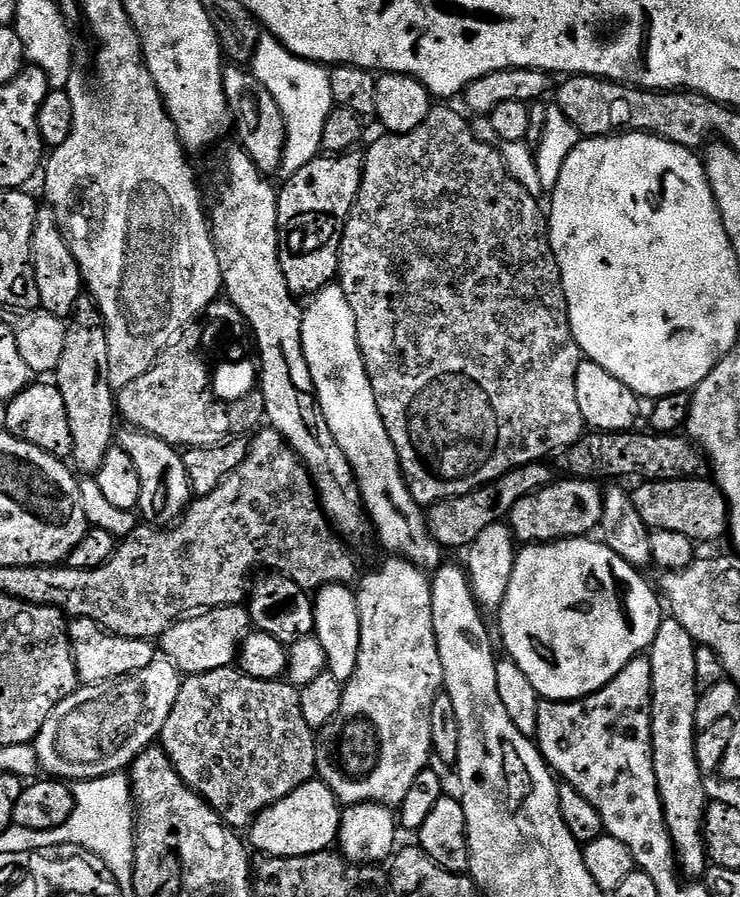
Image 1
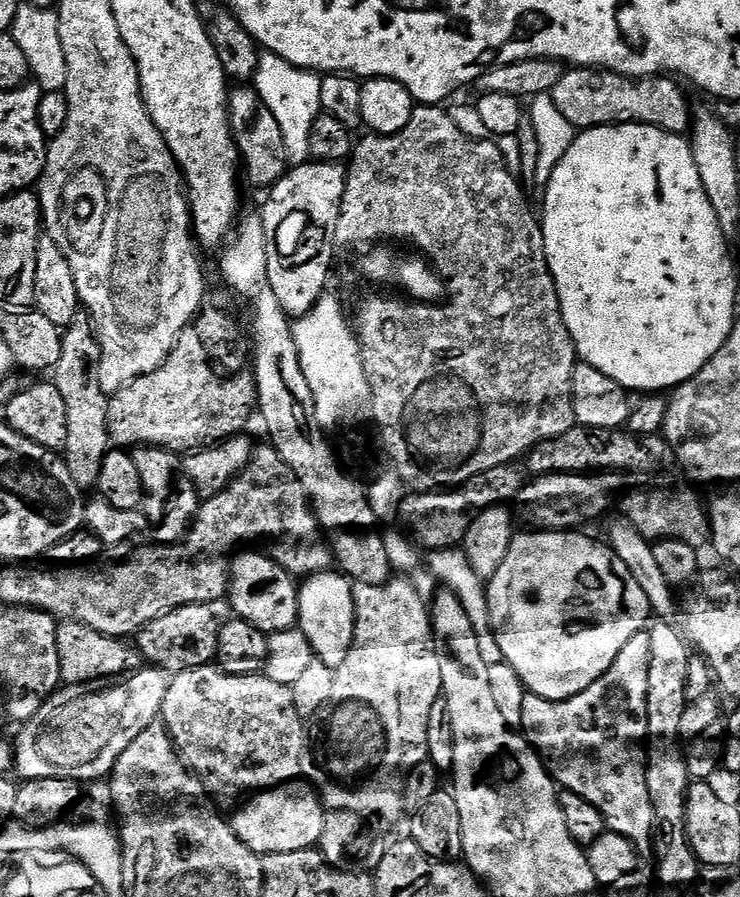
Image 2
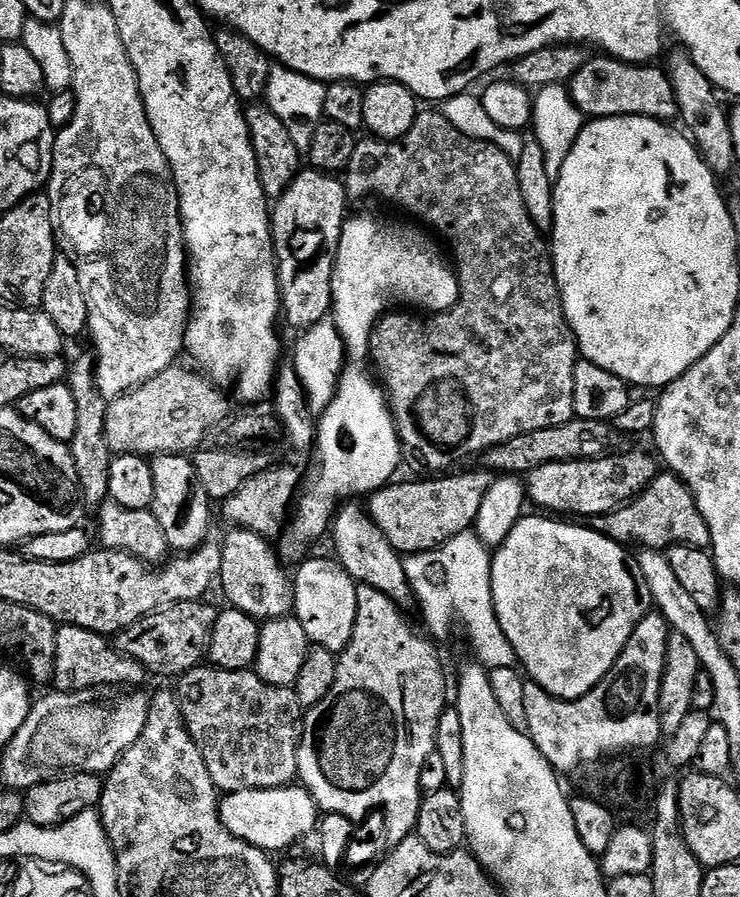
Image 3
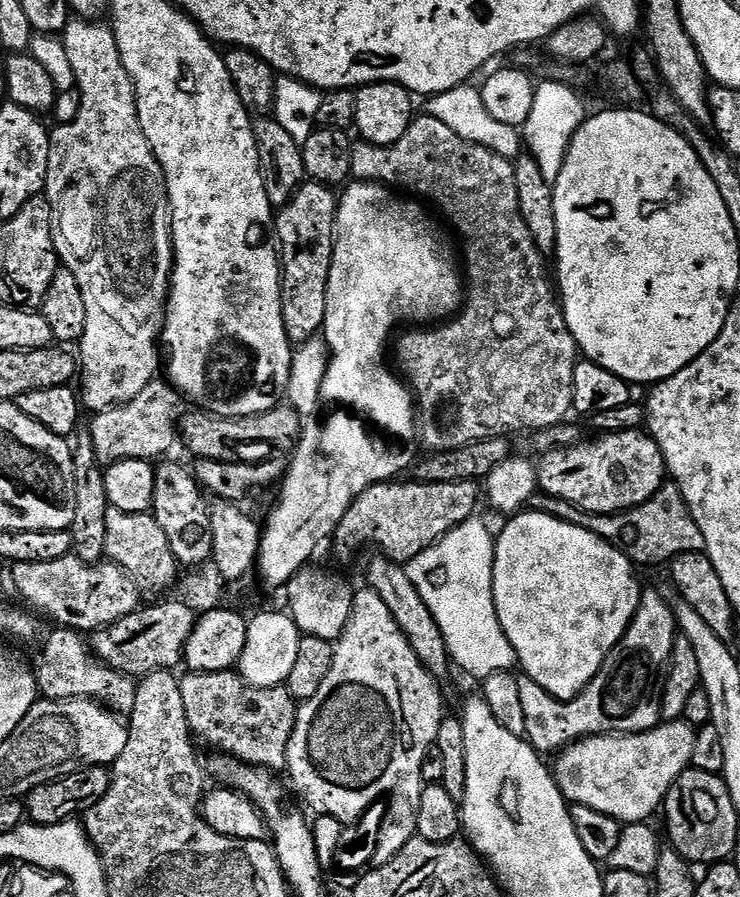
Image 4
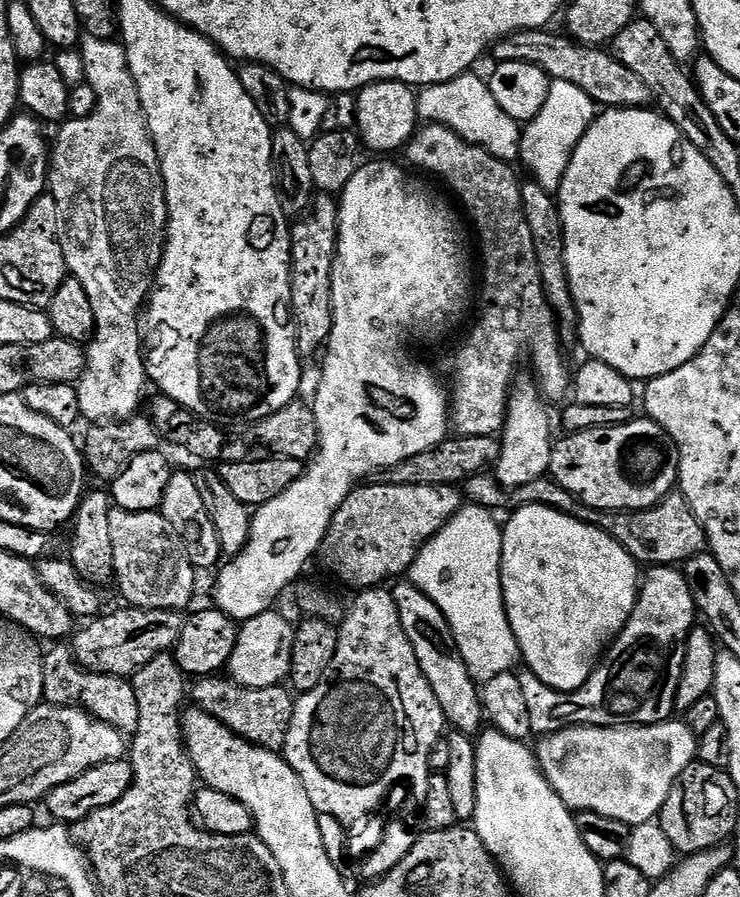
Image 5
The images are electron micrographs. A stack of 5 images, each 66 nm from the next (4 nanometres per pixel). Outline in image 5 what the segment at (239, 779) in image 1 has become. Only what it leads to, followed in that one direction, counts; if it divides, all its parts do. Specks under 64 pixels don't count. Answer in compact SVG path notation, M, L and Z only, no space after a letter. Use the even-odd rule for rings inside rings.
M200 678L191 685L190 700L195 707L213 716L235 736L248 740L251 744L267 745L280 731L289 727L294 711L293 697L288 697L289 689L284 686L275 688L247 688L241 684L233 684L229 679Z

